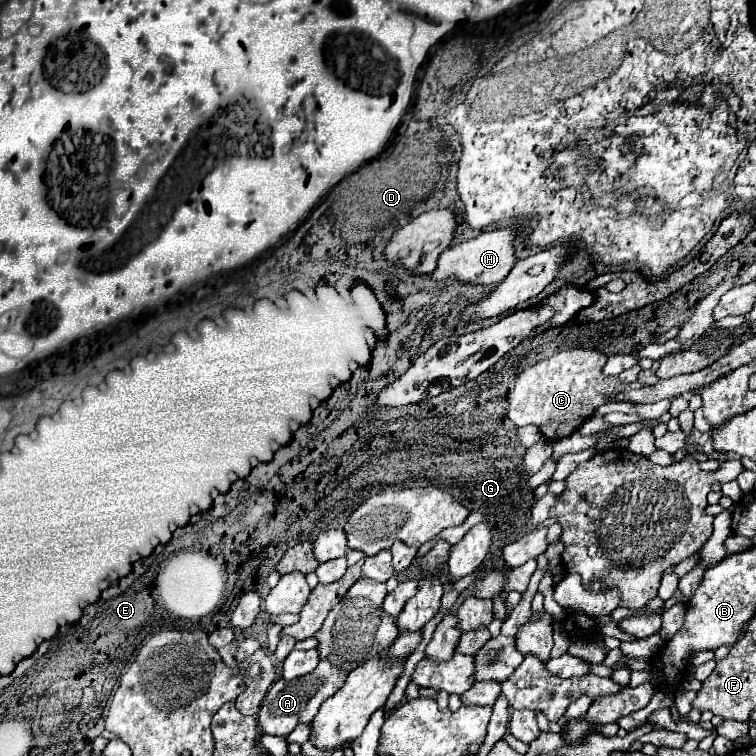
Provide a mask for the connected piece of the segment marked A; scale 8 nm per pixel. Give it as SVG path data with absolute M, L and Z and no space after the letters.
M321 660L319 666L301 676L301 678L295 678L295 680L277 680L267 696L263 698L261 706L259 706L259 718L257 718L257 724L261 728L263 734L273 734L273 736L287 736L289 732L293 732L293 728L297 724L311 724L321 702L325 702L329 696L333 696L345 682L347 678L347 672L341 674L341 670L337 670L335 666L331 666L327 660Z

